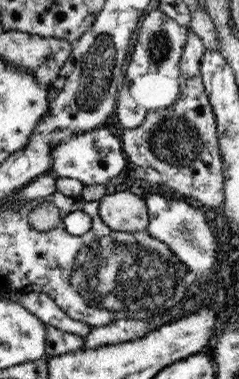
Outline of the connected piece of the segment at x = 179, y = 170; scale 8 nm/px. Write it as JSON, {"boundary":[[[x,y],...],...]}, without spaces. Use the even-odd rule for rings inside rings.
{"boundary":[[[192,30],[181,55],[181,94],[171,107],[149,111],[139,128],[121,134],[121,143],[128,160],[141,168],[155,168],[162,176],[162,184],[193,202],[199,200],[207,208],[221,209],[223,195],[223,163],[218,150],[217,119],[214,118],[206,89],[203,88],[201,57],[205,44]]]}

